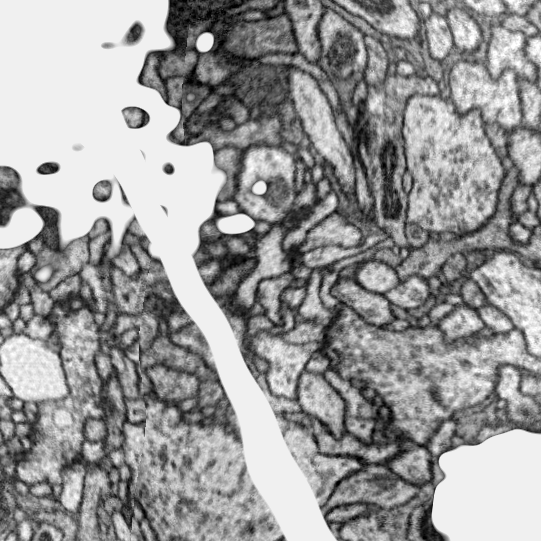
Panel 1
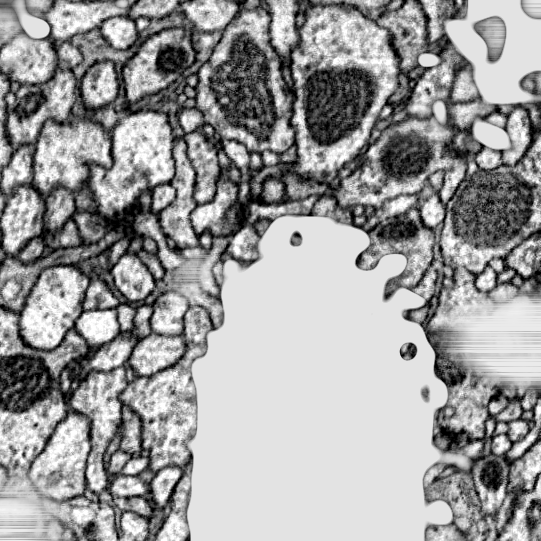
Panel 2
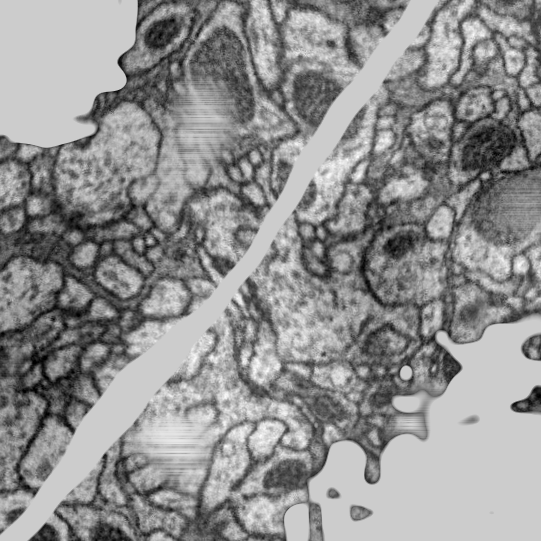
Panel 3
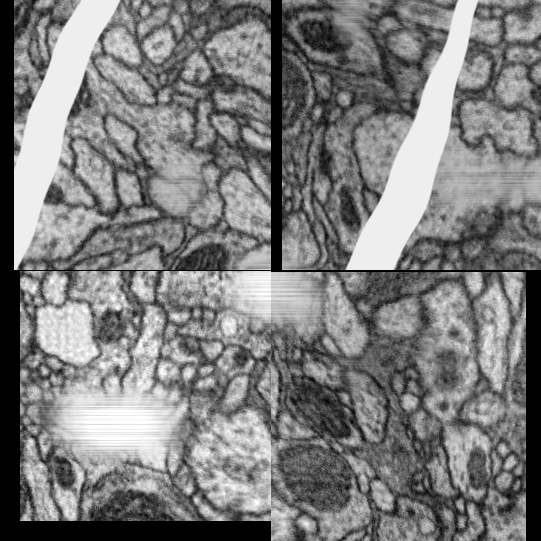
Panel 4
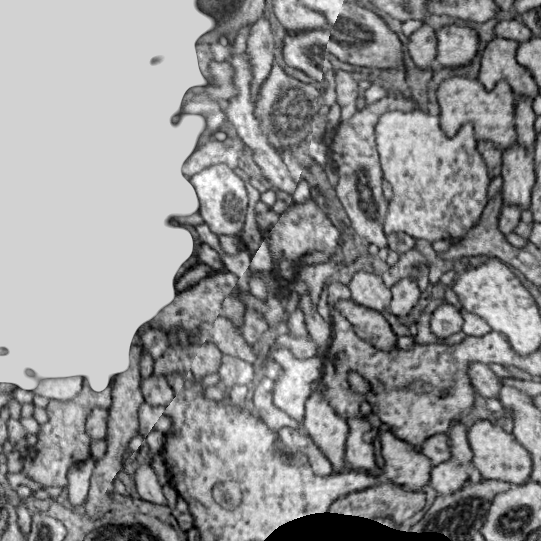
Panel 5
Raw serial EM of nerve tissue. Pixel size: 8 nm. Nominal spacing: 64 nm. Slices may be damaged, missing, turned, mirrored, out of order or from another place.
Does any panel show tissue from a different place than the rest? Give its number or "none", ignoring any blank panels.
none

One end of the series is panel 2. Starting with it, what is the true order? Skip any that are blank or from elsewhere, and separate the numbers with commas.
2, 3, 4, 5, 1

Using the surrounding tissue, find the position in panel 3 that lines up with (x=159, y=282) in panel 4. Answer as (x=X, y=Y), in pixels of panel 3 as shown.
(x=415, y=330)

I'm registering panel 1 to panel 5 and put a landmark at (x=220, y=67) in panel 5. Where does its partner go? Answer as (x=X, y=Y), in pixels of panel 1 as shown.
(x=265, y=23)

